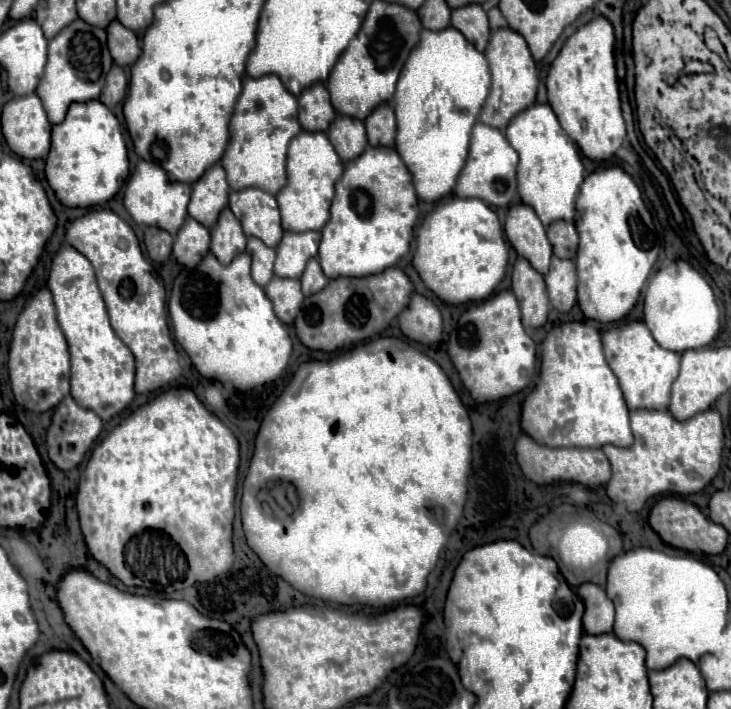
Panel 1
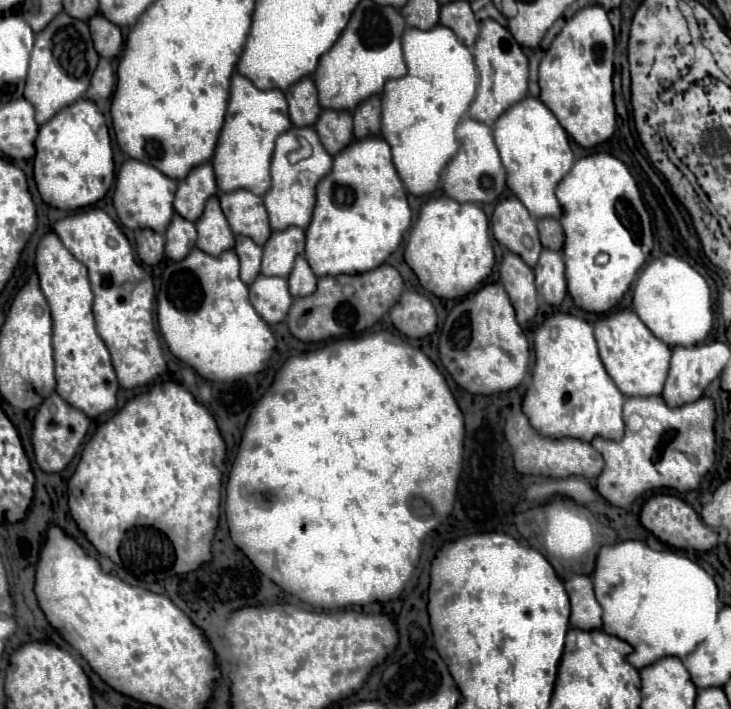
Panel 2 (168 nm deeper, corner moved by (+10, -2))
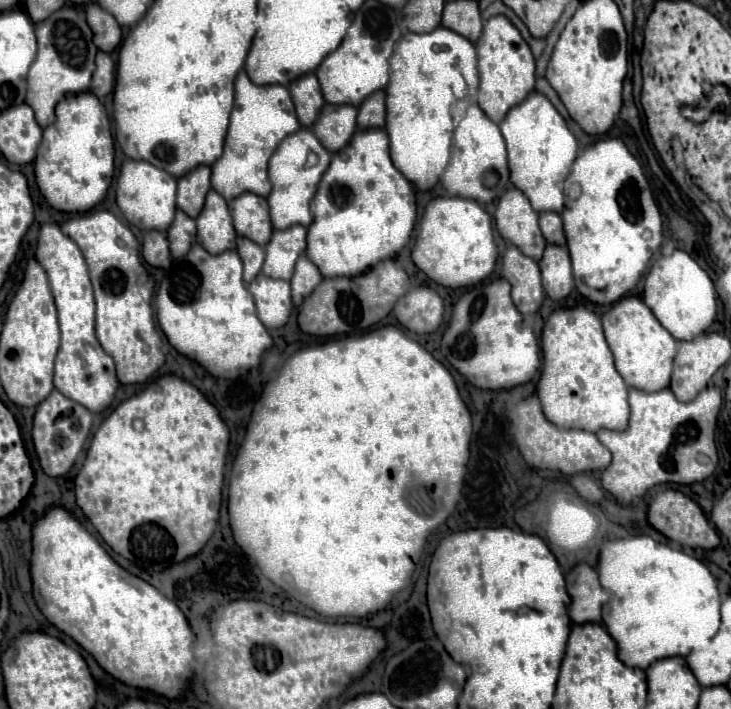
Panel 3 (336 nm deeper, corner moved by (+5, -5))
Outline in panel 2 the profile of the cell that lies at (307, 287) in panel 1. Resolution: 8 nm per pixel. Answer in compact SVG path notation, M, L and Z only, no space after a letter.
M298 255L296 263L294 263L294 269L292 269L290 277L288 277L288 285L290 285L292 297L304 297L304 295L314 293L316 283L318 283L318 279L312 273L310 265L306 263L306 259L302 255Z

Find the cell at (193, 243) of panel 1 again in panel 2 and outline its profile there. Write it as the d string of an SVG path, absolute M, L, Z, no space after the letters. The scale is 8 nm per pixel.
M174 215L174 221L166 229L166 255L172 261L182 261L196 245L196 227L180 215Z

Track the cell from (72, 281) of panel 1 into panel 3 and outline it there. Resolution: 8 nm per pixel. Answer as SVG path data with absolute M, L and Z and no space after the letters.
M57 224L41 226L35 258L47 272L61 328L61 346L55 358L55 388L91 412L103 412L111 406L119 382L113 358L105 354L95 338L95 298L85 258L79 246Z

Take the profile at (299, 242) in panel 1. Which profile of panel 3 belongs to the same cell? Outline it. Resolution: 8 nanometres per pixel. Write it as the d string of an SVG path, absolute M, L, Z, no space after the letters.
M299 224L287 230L273 230L273 236L269 244L265 246L267 256L265 256L261 272L271 278L291 280L295 262L307 248L305 236L307 236L307 228Z

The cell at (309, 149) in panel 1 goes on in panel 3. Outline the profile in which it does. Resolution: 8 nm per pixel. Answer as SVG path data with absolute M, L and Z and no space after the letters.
M299 130L287 136L283 144L279 144L279 148L273 152L269 160L269 182L273 190L267 198L267 204L273 228L283 230L289 228L291 224L303 224L303 226L311 224L309 204L319 184L319 176L323 176L329 162L331 162L329 152L319 144L319 140L315 140L313 132L309 130Z

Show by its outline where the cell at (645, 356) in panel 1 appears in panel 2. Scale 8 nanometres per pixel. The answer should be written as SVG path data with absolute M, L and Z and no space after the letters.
M632 309L616 311L594 325L594 337L598 343L600 359L604 363L606 373L612 377L616 387L626 397L652 397L660 395L668 365L670 365L670 347L656 339L650 329L638 319Z

